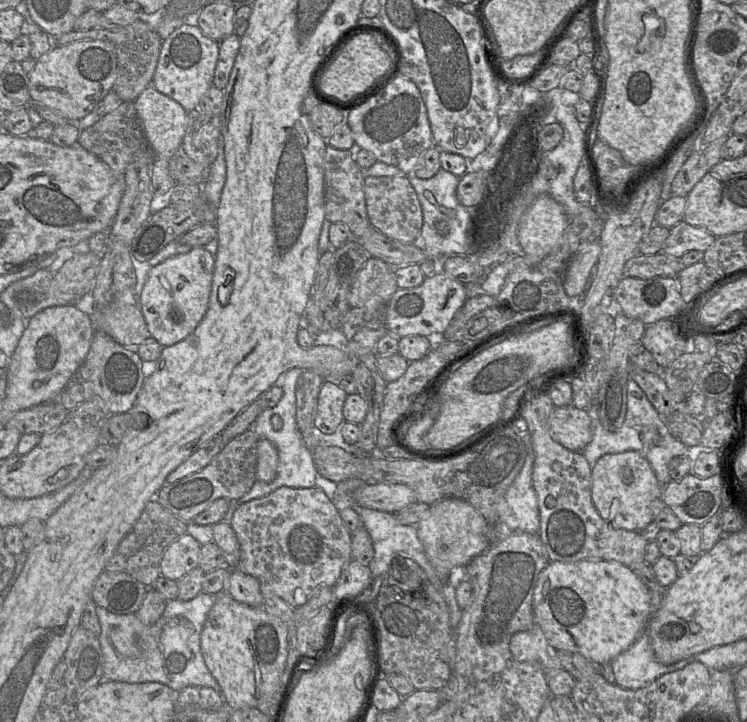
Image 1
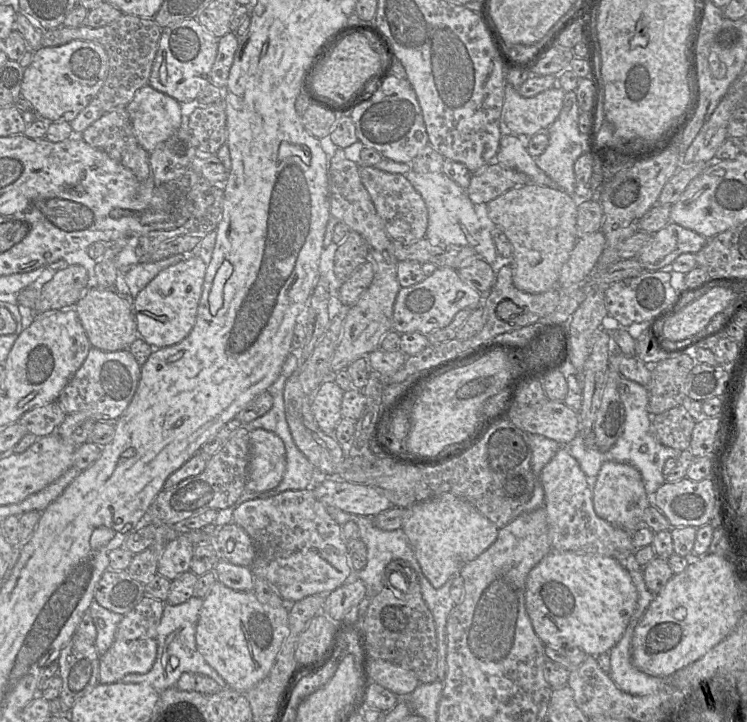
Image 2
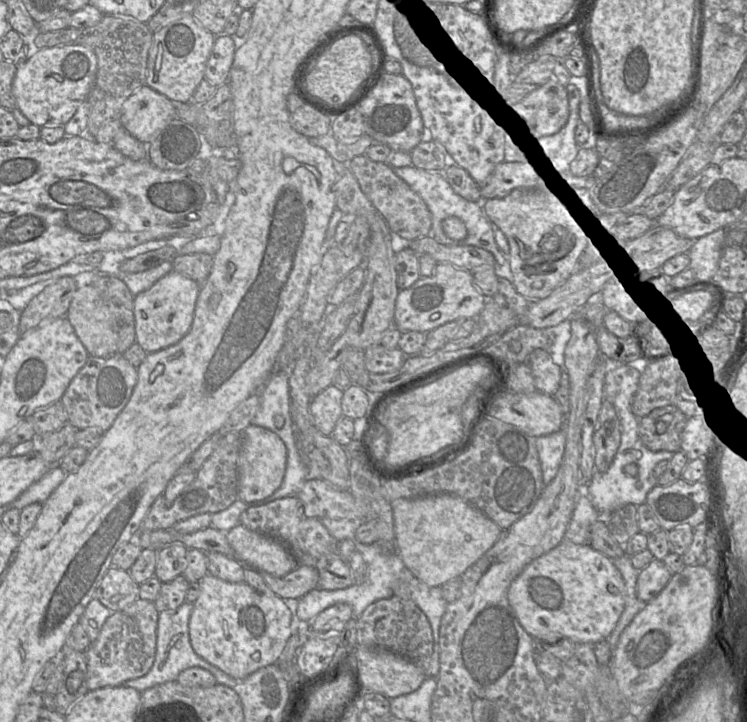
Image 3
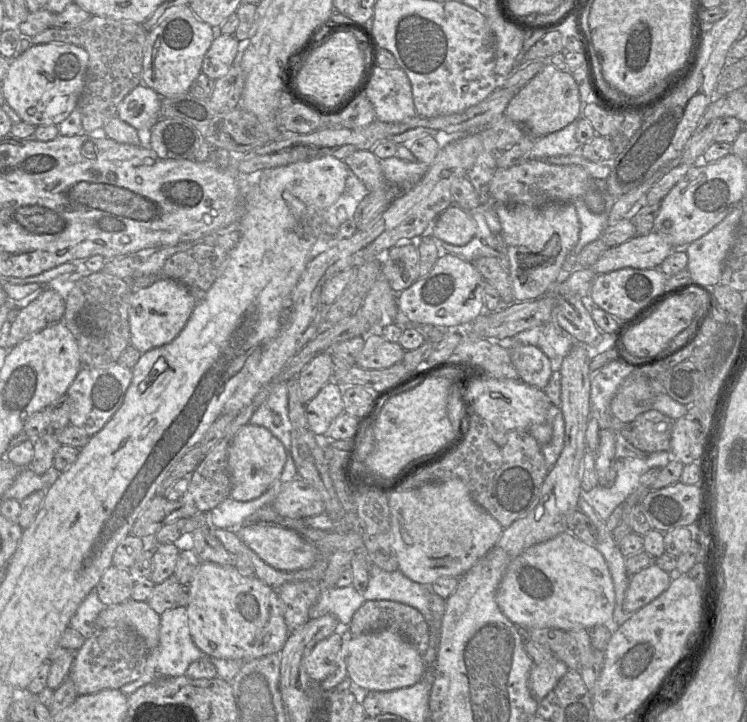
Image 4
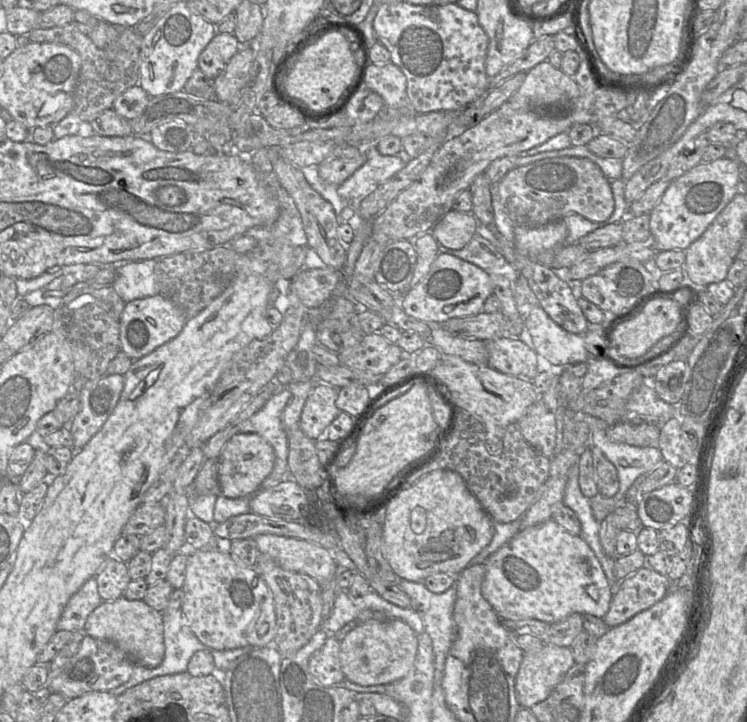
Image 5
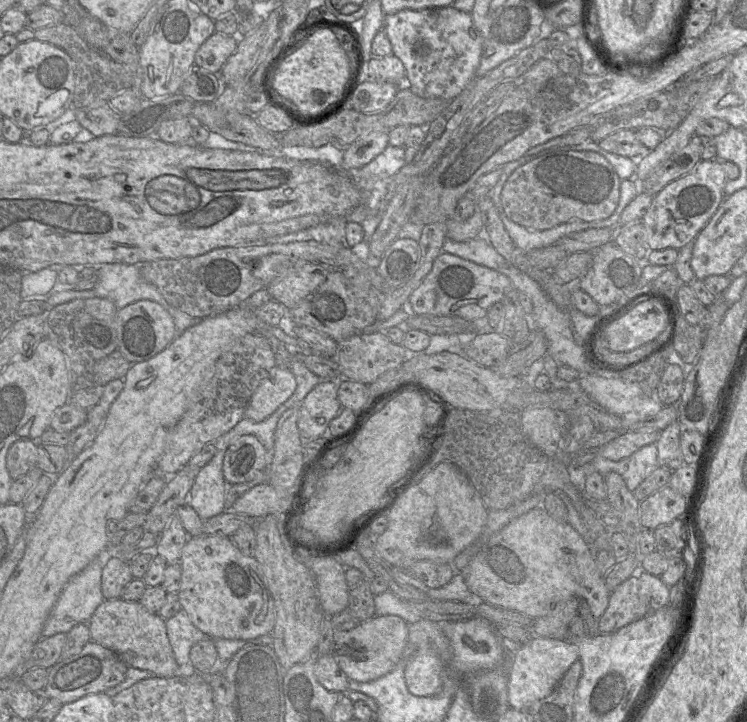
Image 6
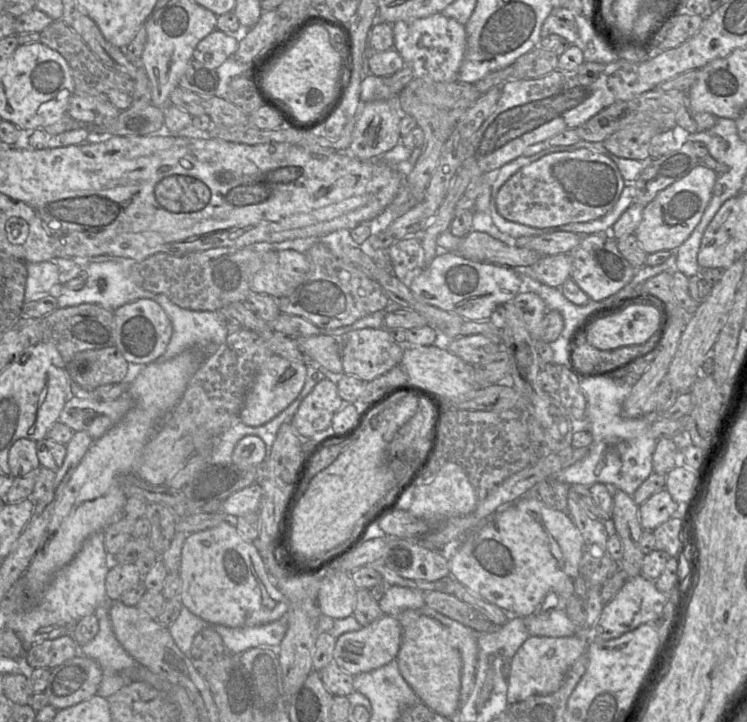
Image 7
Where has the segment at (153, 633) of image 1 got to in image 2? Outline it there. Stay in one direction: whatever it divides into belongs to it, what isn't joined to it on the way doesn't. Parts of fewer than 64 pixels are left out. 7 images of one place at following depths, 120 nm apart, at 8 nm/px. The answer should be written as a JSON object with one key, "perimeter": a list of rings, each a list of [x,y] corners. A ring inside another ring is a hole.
{"perimeter":[[[194,596],[178,605],[165,603],[160,624],[157,628],[157,653],[152,668],[144,674],[127,674],[122,678],[121,682],[131,684],[145,683],[152,686],[156,691],[162,692],[175,687],[180,676],[185,672],[190,672],[203,674],[213,679],[221,689],[227,689],[227,683],[204,660],[196,647],[195,633],[202,603],[203,599]],[[95,599],[91,602],[88,612],[97,631],[94,645],[98,654],[102,656],[113,644],[116,630],[123,615],[100,606]]]}

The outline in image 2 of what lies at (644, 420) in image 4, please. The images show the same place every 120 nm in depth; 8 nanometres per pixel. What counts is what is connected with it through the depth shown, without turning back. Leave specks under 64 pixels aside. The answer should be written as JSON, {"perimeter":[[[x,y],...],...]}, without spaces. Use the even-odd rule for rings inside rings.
{"perimeter":[[[681,406],[651,416],[651,433],[664,446],[688,450],[696,421]]]}

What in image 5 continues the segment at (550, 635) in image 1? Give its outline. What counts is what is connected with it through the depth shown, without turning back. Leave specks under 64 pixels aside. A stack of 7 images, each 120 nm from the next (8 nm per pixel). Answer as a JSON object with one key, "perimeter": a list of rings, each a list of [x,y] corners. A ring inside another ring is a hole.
{"perimeter":[[[553,519],[521,529],[485,562],[482,595],[501,619],[536,619],[549,624],[573,613],[604,618],[613,589],[587,542],[572,535]]]}

